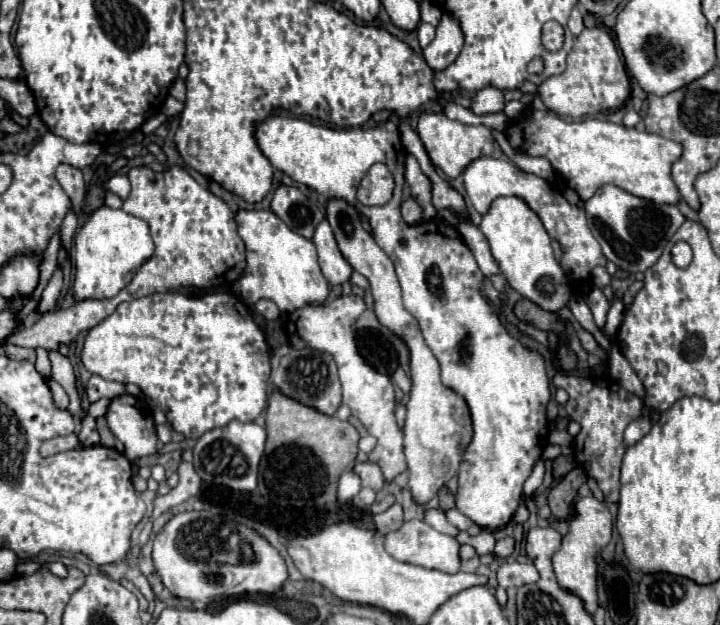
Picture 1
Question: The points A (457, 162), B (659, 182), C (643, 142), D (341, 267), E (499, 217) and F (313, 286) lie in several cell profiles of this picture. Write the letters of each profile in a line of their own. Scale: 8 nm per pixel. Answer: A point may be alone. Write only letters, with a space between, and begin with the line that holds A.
A
B C
D
E
F

